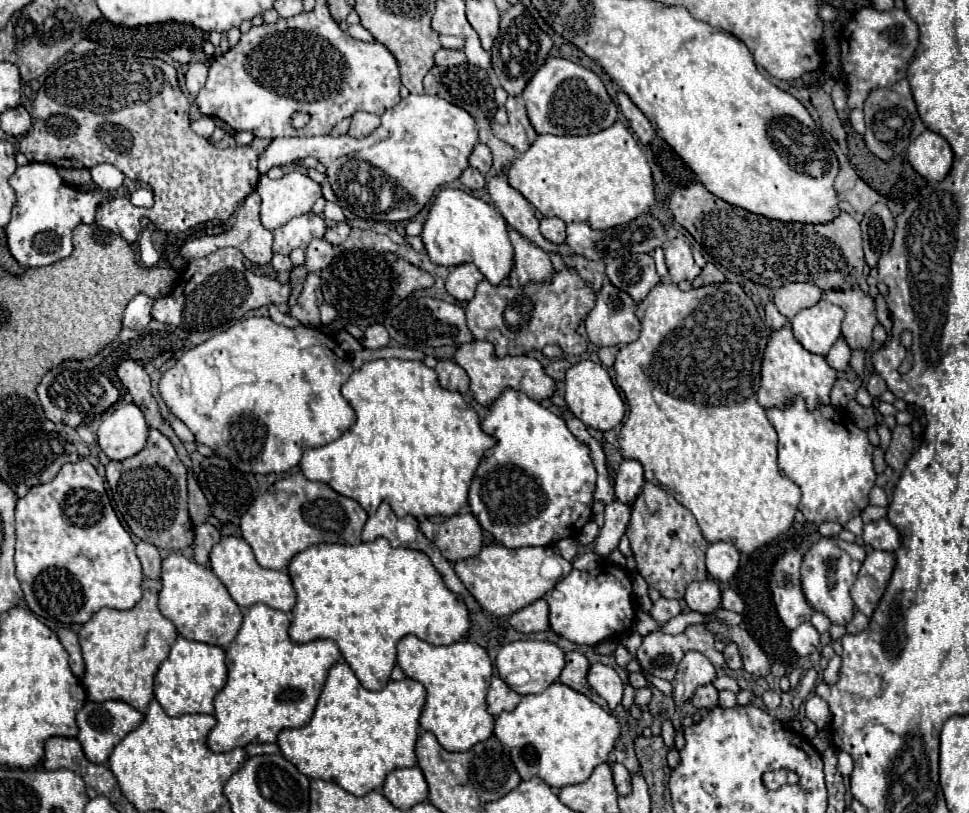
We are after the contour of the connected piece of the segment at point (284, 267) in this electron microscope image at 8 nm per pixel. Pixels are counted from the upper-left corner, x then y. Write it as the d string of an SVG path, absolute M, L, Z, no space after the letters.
M276 253L276 255L272 257L272 267L274 267L274 271L286 271L286 273L290 273L290 269L292 269L290 257Z

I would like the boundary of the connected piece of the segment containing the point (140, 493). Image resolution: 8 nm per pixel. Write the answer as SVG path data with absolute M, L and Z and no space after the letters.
M150 429L150 439L140 453L106 465L106 479L110 483L112 497L134 535L168 551L192 547L194 525L188 517L186 467L178 459L176 449L166 435Z

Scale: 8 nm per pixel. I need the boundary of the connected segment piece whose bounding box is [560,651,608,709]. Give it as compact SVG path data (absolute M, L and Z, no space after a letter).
M570 651L570 653L566 653L566 667L564 667L562 675L560 675L560 681L564 685L584 693L588 699L598 703L602 709L608 709L608 703L588 685L586 677L589 667L590 662L580 651Z

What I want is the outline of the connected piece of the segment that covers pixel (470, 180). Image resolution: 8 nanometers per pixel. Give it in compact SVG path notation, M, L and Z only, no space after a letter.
M468 167L462 171L460 175L460 181L468 187L468 189L482 189L484 187L484 175L480 171L476 171L474 167Z

